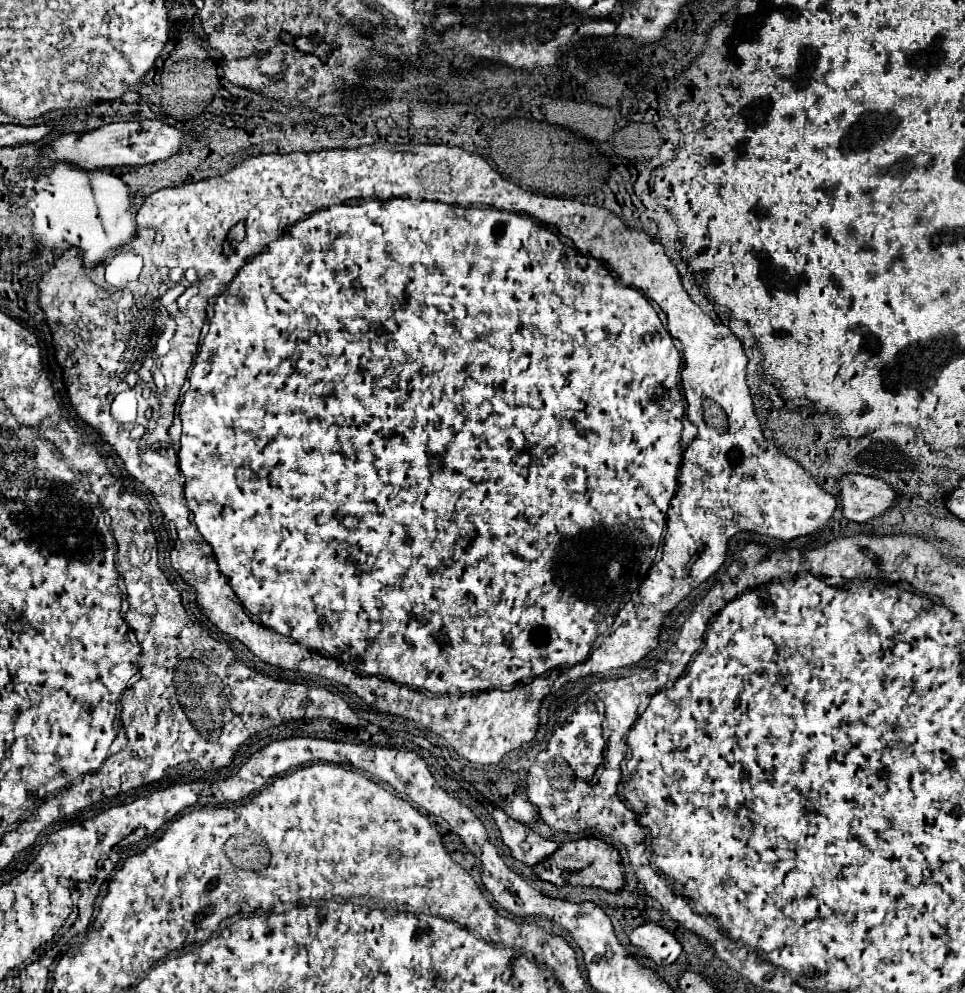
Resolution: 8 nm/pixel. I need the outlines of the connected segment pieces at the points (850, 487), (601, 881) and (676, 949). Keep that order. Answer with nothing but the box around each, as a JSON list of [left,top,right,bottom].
[[840,474,898,522],[534,836,626,892],[630,922,682,966]]

